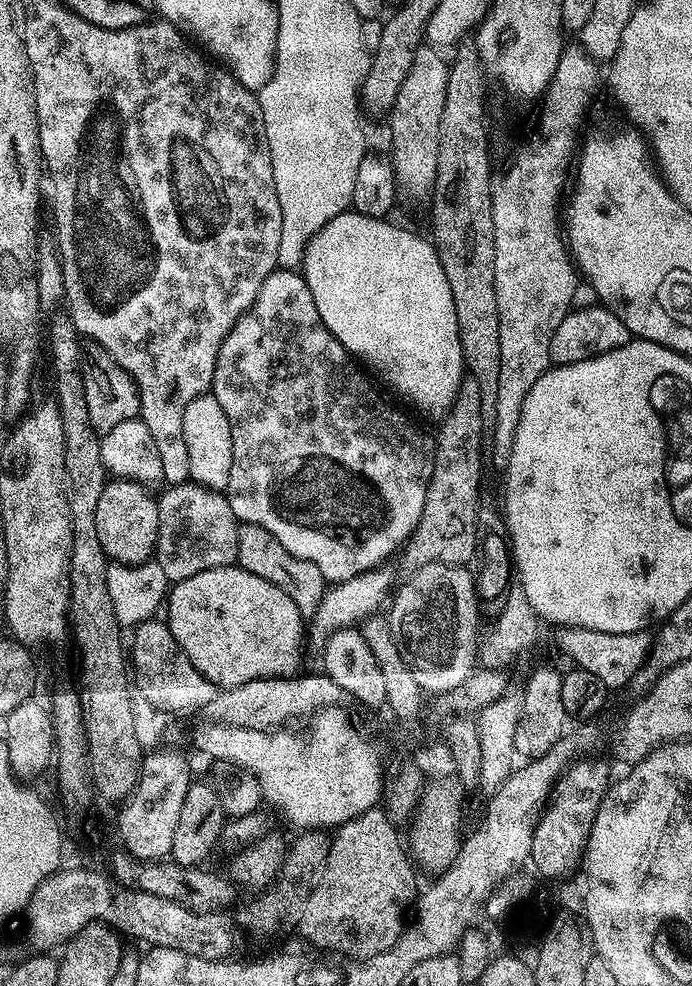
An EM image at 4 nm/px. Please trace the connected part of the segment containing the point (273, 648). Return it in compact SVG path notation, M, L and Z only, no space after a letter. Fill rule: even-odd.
M239 566L215 568L214 570L202 570L202 574L194 574L194 578L175 581L175 583L171 585L166 597L166 612L167 608L168 616L166 615L166 623L169 630L174 634L180 651L186 654L186 658L190 658L192 665L195 666L211 684L215 684L217 689L223 690L233 688L234 686L242 686L242 682L265 680L271 676L290 676L299 669L296 667L300 664L300 635L302 635L303 632L305 635L306 632L305 617L300 615L300 611L294 606L294 602L290 602L290 596L288 594L282 590L278 590L278 586L266 582L264 578L258 578L258 574L250 574L250 570Z

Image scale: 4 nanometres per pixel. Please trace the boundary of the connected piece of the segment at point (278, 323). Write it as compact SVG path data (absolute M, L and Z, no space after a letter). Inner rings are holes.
M277 270L264 279L254 302L242 313L222 342L210 389L211 395L218 398L218 406L226 410L226 418L230 418L234 450L234 458L230 462L230 482L226 489L230 510L234 510L237 521L270 530L270 534L274 534L274 538L278 538L278 542L282 542L290 554L306 558L306 562L314 562L328 582L349 580L383 565L387 561L384 559L408 540L422 518L422 506L426 506L426 490L430 486L436 457L433 437L419 432L398 409L391 408L376 393L375 386L356 369L355 363L357 361L330 334L330 330L326 330L322 318L318 318L314 294L310 294L310 286L306 286L303 275L294 270Z

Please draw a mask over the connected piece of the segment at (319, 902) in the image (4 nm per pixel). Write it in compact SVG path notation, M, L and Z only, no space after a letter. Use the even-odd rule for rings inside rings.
M380 806L358 814L358 818L335 829L330 854L318 873L310 902L306 902L306 911L302 913L298 929L299 935L304 935L311 947L331 950L341 957L363 962L371 956L390 950L390 946L398 942L406 927L406 917L417 899L418 887L416 888L416 872L412 869L414 864L410 859L409 849L403 839L400 841L396 832L399 832L397 825L393 824L387 811Z

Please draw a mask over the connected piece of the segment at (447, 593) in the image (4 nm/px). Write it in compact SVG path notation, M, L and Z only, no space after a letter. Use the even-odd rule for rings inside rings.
M447 562L423 564L391 597L392 609L387 609L386 615L394 642L398 642L406 666L425 693L455 693L473 675L481 605L473 573L468 571L467 567Z

